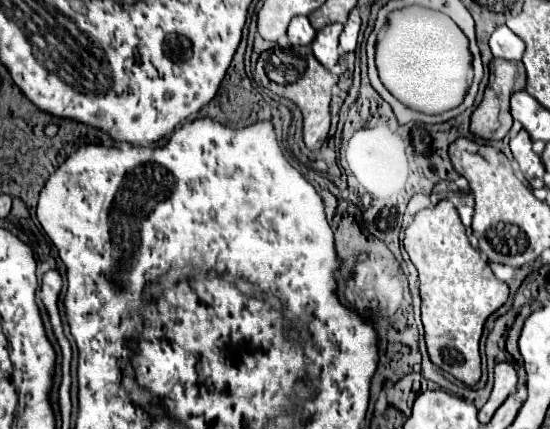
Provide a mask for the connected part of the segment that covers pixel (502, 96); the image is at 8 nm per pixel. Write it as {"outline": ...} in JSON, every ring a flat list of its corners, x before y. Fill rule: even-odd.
{"outline":[[492,59,490,83,484,91,482,103,474,109,470,131,480,139,502,139,512,127,510,95,518,79,518,63]]}

